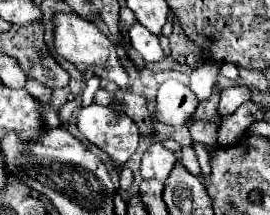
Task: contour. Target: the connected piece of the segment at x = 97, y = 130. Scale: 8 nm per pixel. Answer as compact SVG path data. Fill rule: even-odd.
M103 105L81 107L77 127L83 137L103 149L115 165L125 165L139 143L139 129L127 115L117 115Z

